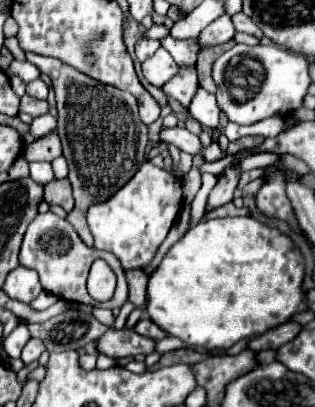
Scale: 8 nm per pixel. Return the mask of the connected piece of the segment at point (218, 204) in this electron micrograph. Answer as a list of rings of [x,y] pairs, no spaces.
[[[239,162],[237,164],[231,164],[229,168],[223,170],[223,174],[219,176],[215,188],[211,190],[209,194],[209,200],[207,200],[207,212],[203,214],[203,220],[209,220],[209,218],[221,218],[221,216],[245,216],[247,210],[239,210],[233,206],[233,192],[239,184],[239,176],[241,176],[241,168],[239,168]]]

